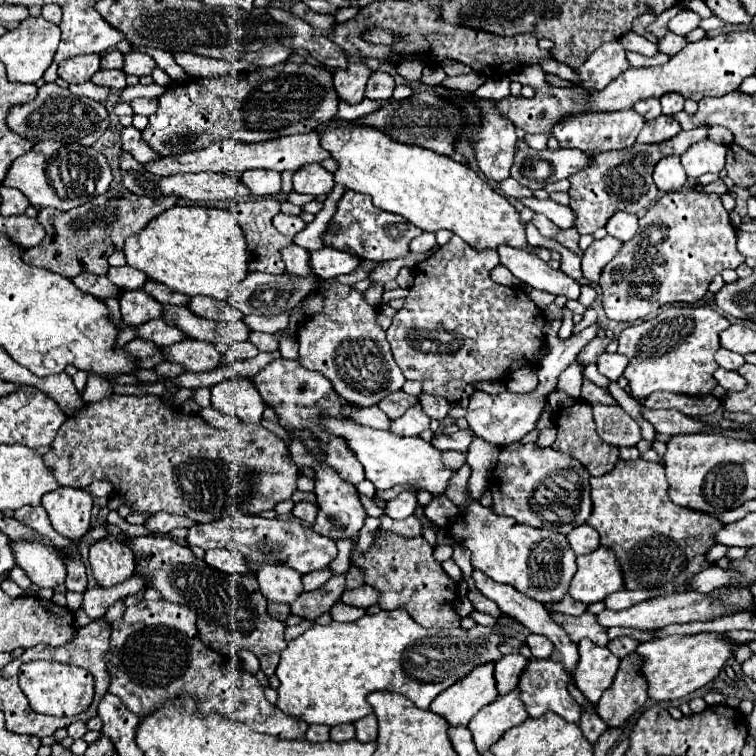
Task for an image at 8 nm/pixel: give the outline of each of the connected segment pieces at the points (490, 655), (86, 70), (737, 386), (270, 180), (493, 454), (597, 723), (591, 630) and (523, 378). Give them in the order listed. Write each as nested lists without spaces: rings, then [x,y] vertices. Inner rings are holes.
[[[402,608],[390,612],[380,610],[378,614],[366,614],[360,620],[346,624],[344,622],[330,622],[328,626],[314,624],[302,636],[290,640],[288,646],[280,652],[280,664],[276,668],[276,676],[280,680],[280,686],[276,688],[278,692],[276,706],[290,718],[326,726],[356,722],[372,714],[372,706],[366,702],[366,696],[378,690],[402,694],[408,700],[412,700],[418,708],[428,708],[430,702],[444,688],[466,676],[470,668],[484,662],[496,662],[502,658],[502,654],[498,652],[498,636],[500,636],[498,626],[494,628],[476,626],[474,630],[422,628]]]
[[[82,54],[66,60],[62,68],[58,68],[58,76],[68,84],[82,84],[92,78],[94,72],[100,70],[100,54]]]
[[[718,368],[714,372],[714,378],[718,380],[718,384],[726,390],[732,390],[732,392],[740,392],[746,388],[746,380],[742,380],[742,376],[738,372],[732,372],[732,370],[724,370],[724,368]]]
[[[246,170],[242,174],[242,184],[250,190],[252,198],[278,194],[280,192],[280,172],[270,170]]]
[[[482,438],[472,440],[472,444],[468,448],[466,462],[472,468],[472,476],[470,476],[470,482],[468,482],[468,492],[474,500],[480,500],[482,492],[486,490],[488,476],[494,470],[494,464],[498,462],[498,456],[500,456],[498,446],[488,444]]]
[[[588,704],[586,708],[582,708],[582,716],[580,716],[580,722],[578,722],[580,730],[584,732],[586,740],[594,746],[598,742],[598,738],[602,736],[602,732],[608,728],[596,714],[594,710],[594,704]]]
[[[584,612],[582,616],[574,618],[574,616],[564,616],[564,614],[552,614],[552,618],[568,632],[572,642],[580,642],[582,638],[590,638],[594,644],[598,646],[606,646],[608,644],[608,636],[606,630],[594,620],[594,614]]]
[[[520,368],[518,372],[514,372],[510,376],[510,380],[506,382],[506,388],[512,392],[532,392],[538,386],[538,376],[536,376],[536,368]]]

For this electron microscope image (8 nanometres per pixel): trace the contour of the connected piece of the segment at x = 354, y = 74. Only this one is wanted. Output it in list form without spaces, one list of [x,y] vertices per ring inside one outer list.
[[[350,62],[346,70],[334,70],[334,88],[338,98],[348,104],[358,104],[364,98],[364,86],[370,76],[370,68],[364,62]]]

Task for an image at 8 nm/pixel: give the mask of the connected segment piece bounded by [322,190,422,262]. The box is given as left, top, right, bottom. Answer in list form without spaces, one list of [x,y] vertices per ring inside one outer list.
[[[346,190],[344,196],[338,200],[338,208],[330,224],[332,228],[322,234],[324,246],[344,250],[344,252],[350,252],[358,258],[372,260],[372,262],[390,262],[390,260],[406,256],[410,240],[422,234],[420,228],[406,222],[402,216],[376,208],[370,196],[358,194],[352,190]]]

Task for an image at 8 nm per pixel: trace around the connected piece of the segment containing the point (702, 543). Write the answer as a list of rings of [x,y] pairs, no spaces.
[[[618,460],[612,472],[590,478],[590,488],[594,508],[588,524],[598,530],[600,544],[616,554],[624,588],[648,590],[656,596],[692,590],[690,578],[710,568],[706,552],[716,544],[714,534],[724,524],[714,516],[672,504],[660,462]]]

